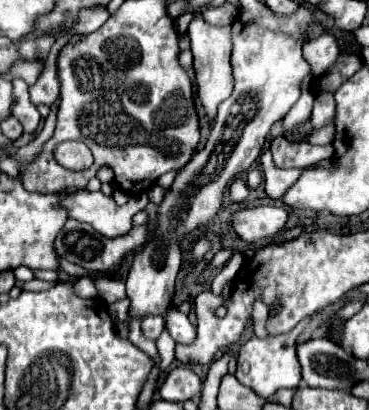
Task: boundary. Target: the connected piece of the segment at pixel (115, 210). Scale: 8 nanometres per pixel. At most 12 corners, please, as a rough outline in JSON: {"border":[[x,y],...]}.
{"border":[[81,190],[65,200],[69,218],[117,238],[133,230],[147,192],[125,206],[103,192]]}

